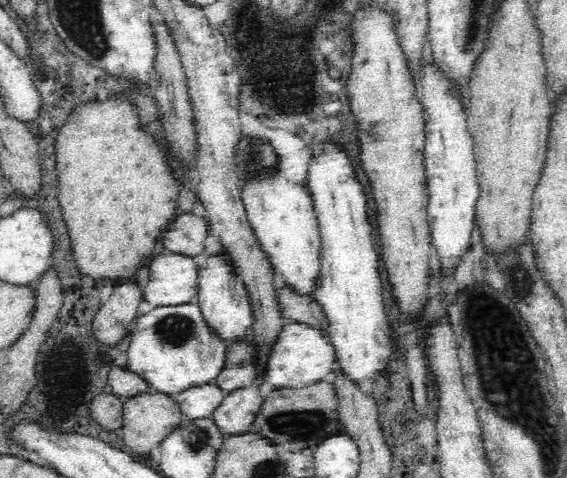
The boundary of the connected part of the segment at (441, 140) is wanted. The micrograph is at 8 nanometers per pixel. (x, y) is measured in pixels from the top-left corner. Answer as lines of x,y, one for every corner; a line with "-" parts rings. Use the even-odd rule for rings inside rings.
426,57
426,65
421,69
421,79
417,81
417,99
423,107
425,121
424,168
429,193
427,220
432,231
432,243
438,253
438,261
444,275
452,275
465,259
469,251
470,235
476,217
476,204
480,186
476,177
474,142
467,128
467,114
464,113
464,101
450,91
450,86
439,75
438,68
431,65

